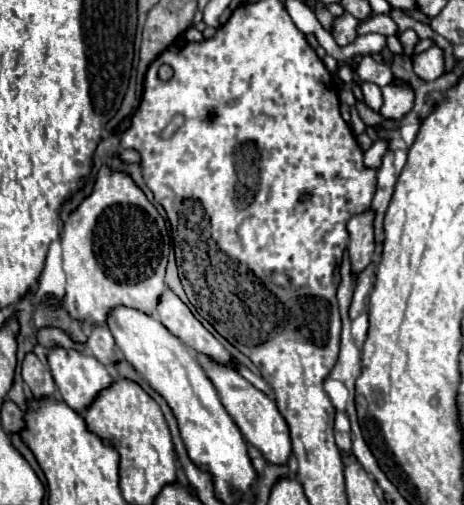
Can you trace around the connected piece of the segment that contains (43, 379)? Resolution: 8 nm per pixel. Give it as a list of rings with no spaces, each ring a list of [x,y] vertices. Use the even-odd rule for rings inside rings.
[[[33,352],[25,354],[23,380],[25,380],[25,384],[29,384],[29,390],[31,390],[31,394],[35,398],[43,398],[43,396],[53,396],[55,394],[55,382],[53,382],[53,376],[51,376],[49,368]]]

